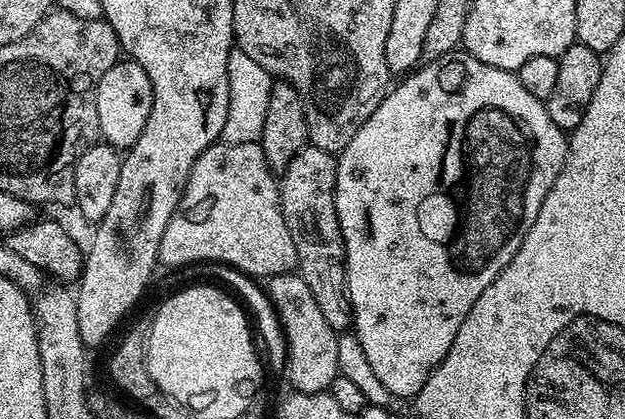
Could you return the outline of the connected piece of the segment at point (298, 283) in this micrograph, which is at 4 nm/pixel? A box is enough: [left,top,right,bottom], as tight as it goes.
[265,272,340,394]

